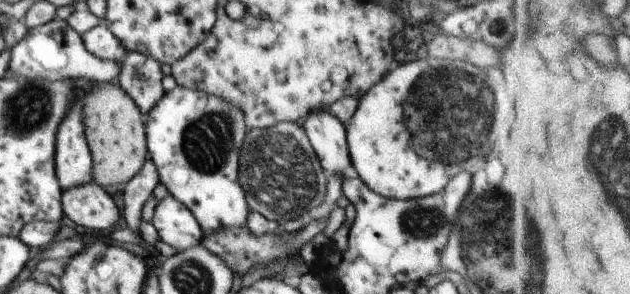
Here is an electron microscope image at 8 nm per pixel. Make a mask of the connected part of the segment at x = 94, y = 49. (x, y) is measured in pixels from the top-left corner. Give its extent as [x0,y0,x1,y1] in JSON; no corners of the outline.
[81,23,128,64]

